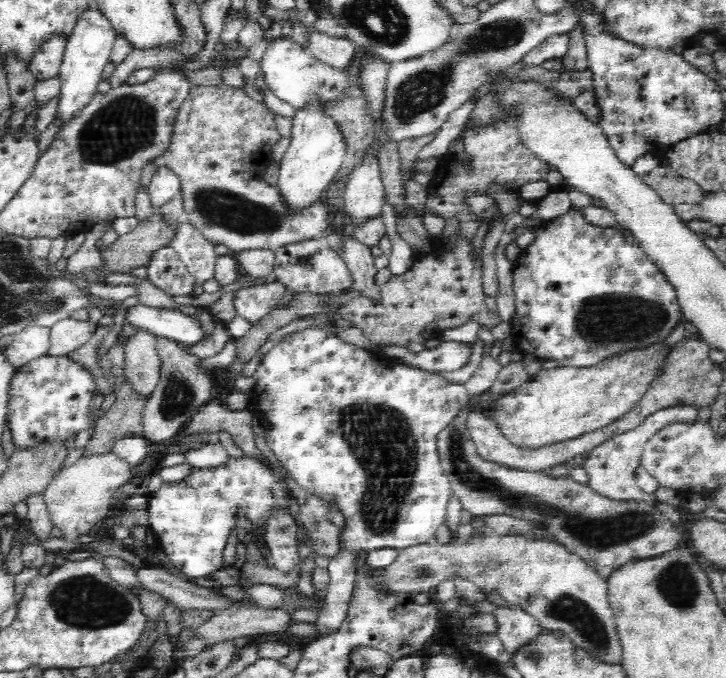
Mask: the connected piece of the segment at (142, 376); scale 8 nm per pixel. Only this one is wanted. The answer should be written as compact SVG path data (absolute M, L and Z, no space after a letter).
M142 329L142 332L128 337L122 349L126 380L142 400L147 400L159 383L160 363L154 336Z

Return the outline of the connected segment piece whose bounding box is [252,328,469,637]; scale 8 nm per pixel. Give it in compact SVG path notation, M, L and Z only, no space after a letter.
M306 328L300 332L296 331L285 335L278 344L266 352L254 374L256 382L252 392L253 414L268 424L268 432L266 432L264 437L266 445L272 450L274 456L281 461L295 482L306 490L316 493L316 495L322 495L324 499L334 499L338 511L344 516L345 526L342 534L340 534L342 552L329 562L327 568L329 583L323 592L323 603L321 604L321 609L318 610L317 619L313 623L316 635L319 637L326 637L336 633L342 627L342 622L346 620L355 580L353 554L360 549L370 552L383 548L394 548L400 551L415 544L431 542L434 539L436 529L444 521L449 495L452 494L451 484L443 473L439 459L437 437L459 415L459 412L464 407L468 407L469 394L462 383L450 382L438 373L407 366L406 364L388 364L385 361L385 356L381 355L380 351L373 352L350 344L330 331L319 328Z

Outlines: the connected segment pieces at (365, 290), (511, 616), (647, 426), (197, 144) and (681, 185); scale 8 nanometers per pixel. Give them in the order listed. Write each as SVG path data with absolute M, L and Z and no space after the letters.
M353 236L342 240L342 248L337 252L347 264L353 278L353 289L371 300L380 298L380 286L376 284L376 267L370 247L362 244Z
M504 602L492 610L496 620L497 638L502 642L504 650L511 655L536 638L542 631L539 622L530 613L522 610L520 605Z
M676 405L672 408L662 408L648 416L640 426L596 445L596 448L585 455L581 465L588 477L588 488L600 498L607 498L612 502L645 502L655 505L658 502L656 496L642 492L635 483L636 468L641 465L643 446L670 424L694 424L698 420L698 413L699 410L693 406Z
M223 82L192 87L176 116L170 147L161 159L161 163L180 178L184 219L211 243L224 244L232 252L274 251L288 244L314 240L325 235L333 222L333 210L326 200L312 202L295 210L287 204L278 186L269 186L262 180L262 171L270 164L270 154L280 139L274 117L264 102L251 99L243 90Z
M660 164L642 178L666 204L696 204L704 200L704 191L694 180L679 176L670 167Z

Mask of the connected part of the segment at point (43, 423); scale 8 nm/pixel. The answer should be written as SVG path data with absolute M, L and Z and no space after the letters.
M40 356L20 367L12 376L6 420L15 447L37 442L67 442L84 427L95 426L87 420L92 397L96 396L92 374L82 364L66 356Z

